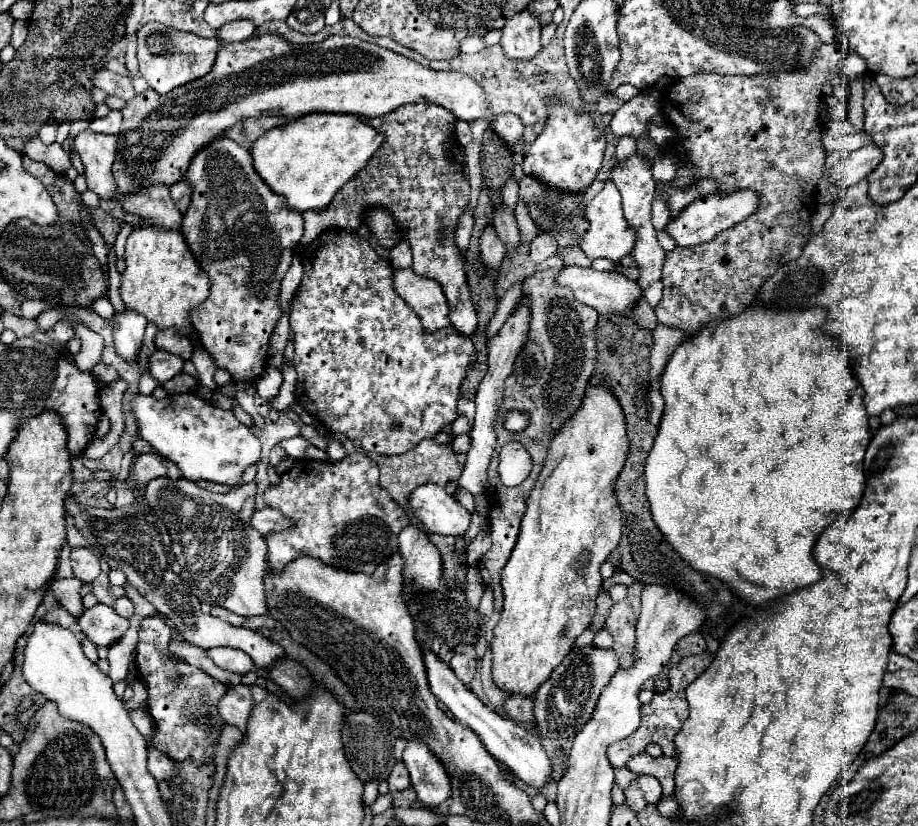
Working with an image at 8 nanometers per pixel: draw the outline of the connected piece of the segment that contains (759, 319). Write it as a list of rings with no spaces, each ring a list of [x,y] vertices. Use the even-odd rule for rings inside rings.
[[[759,305],[749,307],[735,319],[723,323],[711,323],[707,331],[693,335],[671,355],[665,373],[661,377],[661,395],[665,399],[665,411],[659,423],[655,445],[645,461],[645,493],[651,505],[653,521],[665,535],[667,543],[689,563],[695,571],[711,575],[735,591],[743,601],[753,607],[769,607],[785,595],[791,595],[803,587],[817,583],[823,577],[821,567],[813,557],[813,547],[825,527],[829,527],[839,515],[839,475],[865,475],[863,457],[871,441],[869,421],[863,407],[863,387],[851,371],[851,357],[831,341],[827,335],[817,333],[825,323],[825,311],[821,307],[805,311],[773,311]]]

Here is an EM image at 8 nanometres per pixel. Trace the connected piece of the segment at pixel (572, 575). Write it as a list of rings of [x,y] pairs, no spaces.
[[[589,385],[579,411],[561,427],[555,441],[551,441],[543,471],[527,499],[527,511],[521,519],[521,533],[513,555],[501,571],[505,603],[491,641],[493,681],[497,687],[509,693],[535,693],[555,665],[571,651],[575,639],[591,625],[597,607],[595,599],[603,583],[599,567],[621,539],[621,507],[617,505],[613,485],[627,459],[627,449],[625,419],[619,403],[603,387]]]

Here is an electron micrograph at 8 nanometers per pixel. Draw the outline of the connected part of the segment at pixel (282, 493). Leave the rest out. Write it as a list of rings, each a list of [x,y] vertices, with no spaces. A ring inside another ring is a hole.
[[[355,451],[339,463],[331,463],[331,461],[323,463],[323,461],[311,461],[311,459],[295,461],[293,467],[281,475],[277,485],[269,485],[265,489],[263,499],[269,507],[279,509],[287,519],[293,521],[293,527],[265,535],[267,565],[271,573],[281,573],[291,561],[309,553],[311,557],[331,567],[371,575],[381,563],[391,559],[391,551],[393,553],[397,551],[399,533],[411,525],[405,511],[379,485],[379,465],[371,457],[367,457],[363,451]]]

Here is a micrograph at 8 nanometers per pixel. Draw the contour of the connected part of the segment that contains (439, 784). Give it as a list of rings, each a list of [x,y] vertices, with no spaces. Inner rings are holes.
[[[407,743],[403,753],[403,761],[411,775],[411,785],[417,791],[417,801],[423,807],[435,809],[443,801],[449,799],[451,783],[443,767],[439,767],[439,759],[435,759],[423,743]]]

